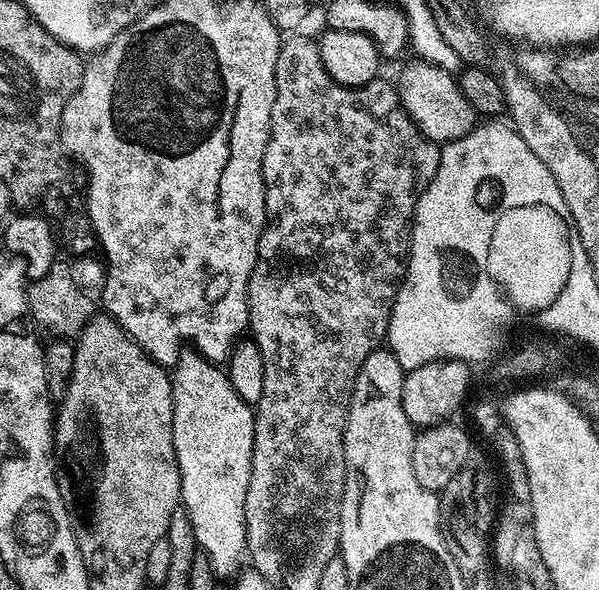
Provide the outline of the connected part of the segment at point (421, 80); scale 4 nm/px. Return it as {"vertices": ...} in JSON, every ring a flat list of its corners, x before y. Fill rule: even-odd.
{"vertices":[[413,62,396,78,398,100,420,133,424,133,424,137,445,145,464,137,473,127,478,126,480,116,472,109,472,105,468,105,468,101,464,101,464,93,460,93,457,78,451,72,428,62]]}

